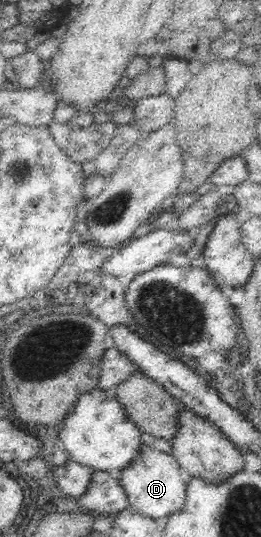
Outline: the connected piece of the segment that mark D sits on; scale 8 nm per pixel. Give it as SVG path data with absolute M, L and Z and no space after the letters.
M144 444L135 460L126 469L121 469L121 474L119 481L126 492L129 505L144 517L156 520L183 508L188 480L172 454L157 451L153 446Z

